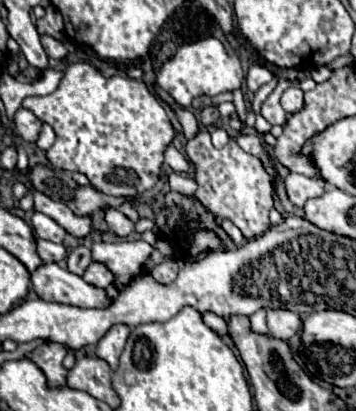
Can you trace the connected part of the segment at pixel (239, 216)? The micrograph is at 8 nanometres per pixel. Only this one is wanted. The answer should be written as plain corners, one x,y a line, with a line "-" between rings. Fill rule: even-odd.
200,131
186,143
186,157
194,165
194,181
198,185
194,199
214,215
218,225
222,225
224,219
230,219
246,239
264,235
270,229
268,213
274,207
272,179
258,157
242,151
234,139
222,149
216,149
208,131

